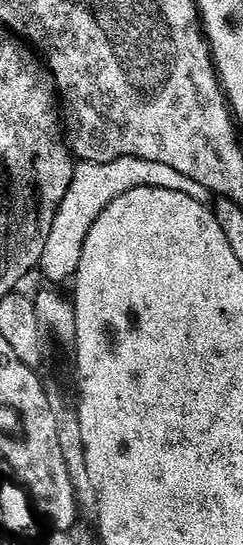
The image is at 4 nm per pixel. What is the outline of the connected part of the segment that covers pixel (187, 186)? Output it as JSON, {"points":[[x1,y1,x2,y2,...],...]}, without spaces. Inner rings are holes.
{"points":[[120,158,110,162,78,161,73,167,71,188,67,188,67,196,63,196,63,204,59,204,51,236,43,248,39,270,40,273,45,273,46,283,68,283,76,275,79,260,83,260,83,244,95,220,99,220,102,212,115,200,119,200,119,196,135,188,163,188,171,192,183,192,183,196,191,196,191,200,203,203,208,203,211,198,209,190,203,188,203,184,195,184,191,176,183,176,183,172,167,168,167,164,155,164,155,160]]}

